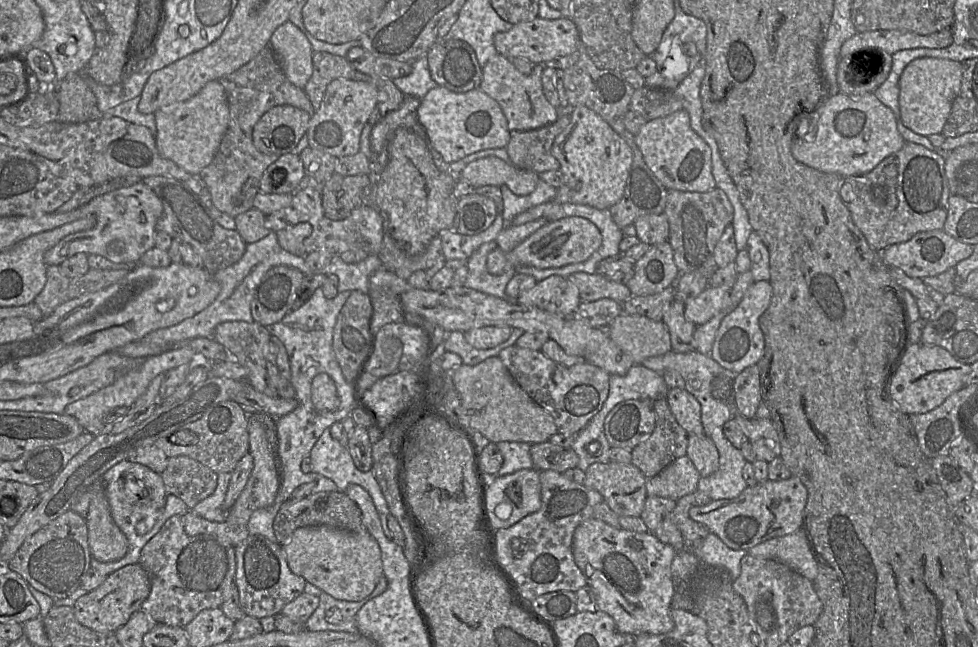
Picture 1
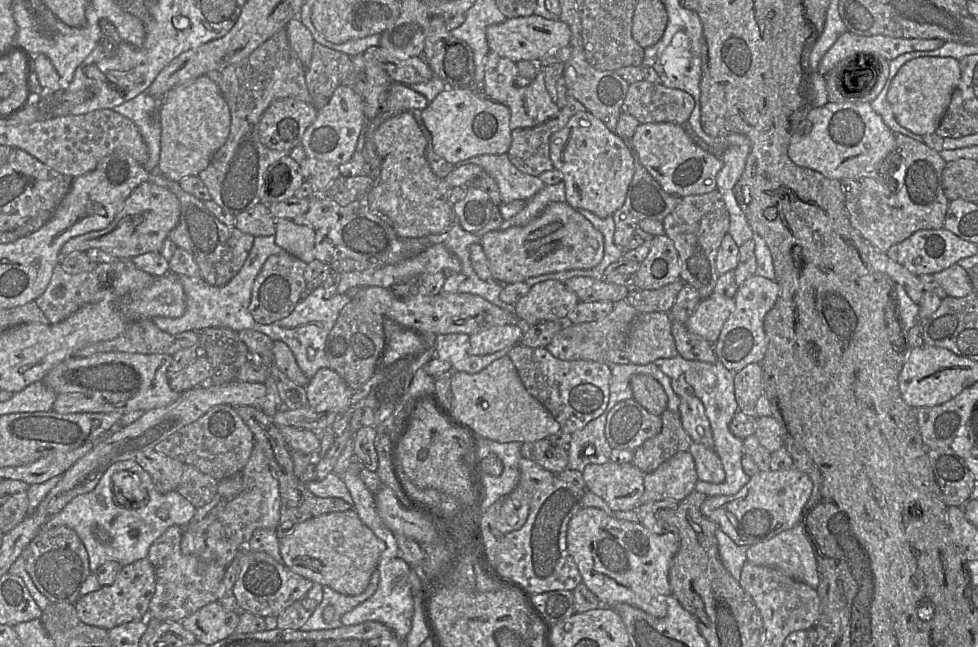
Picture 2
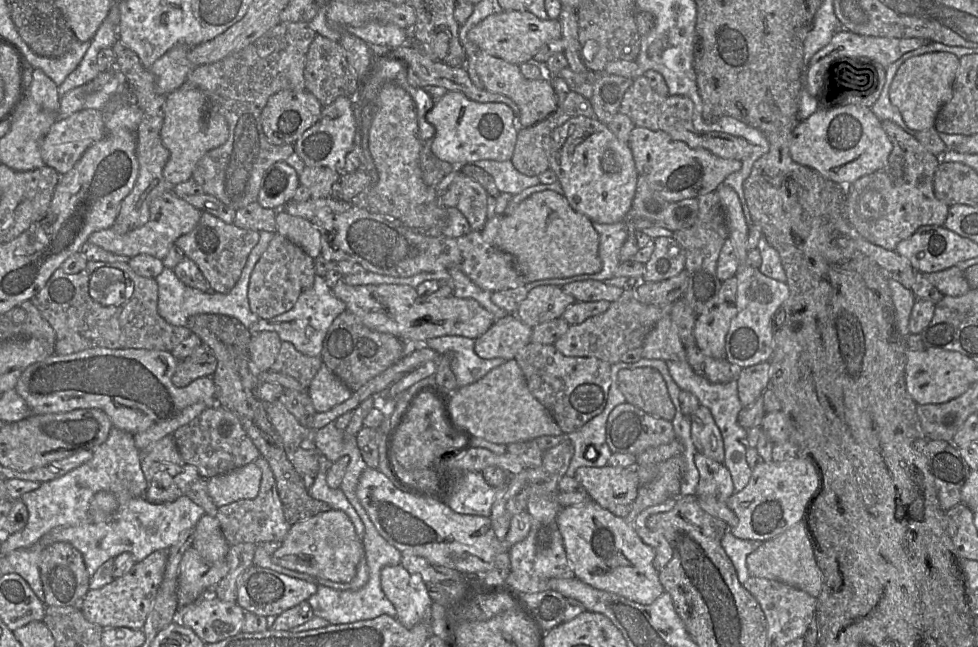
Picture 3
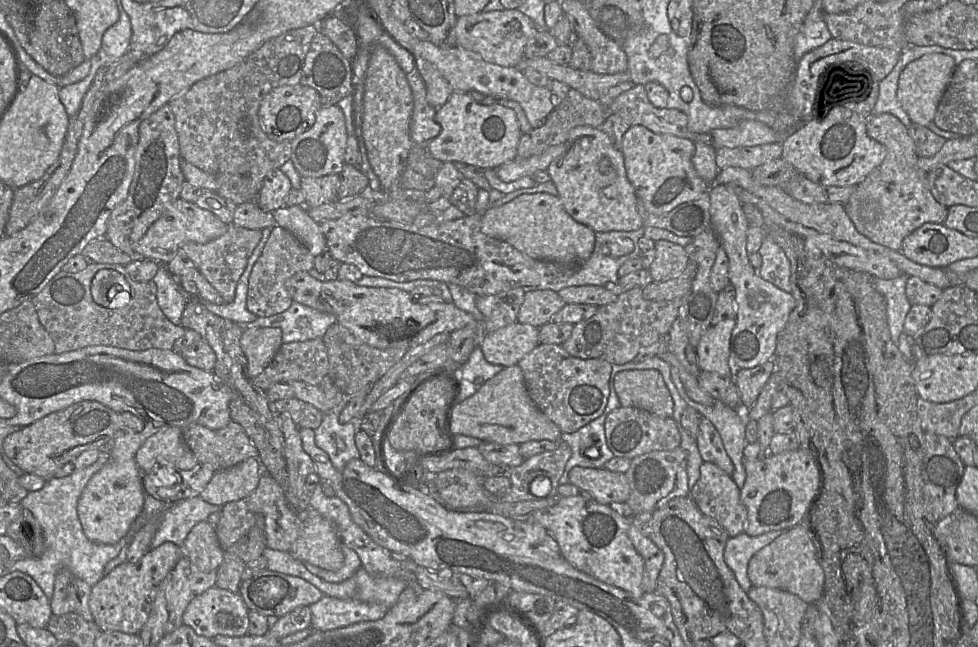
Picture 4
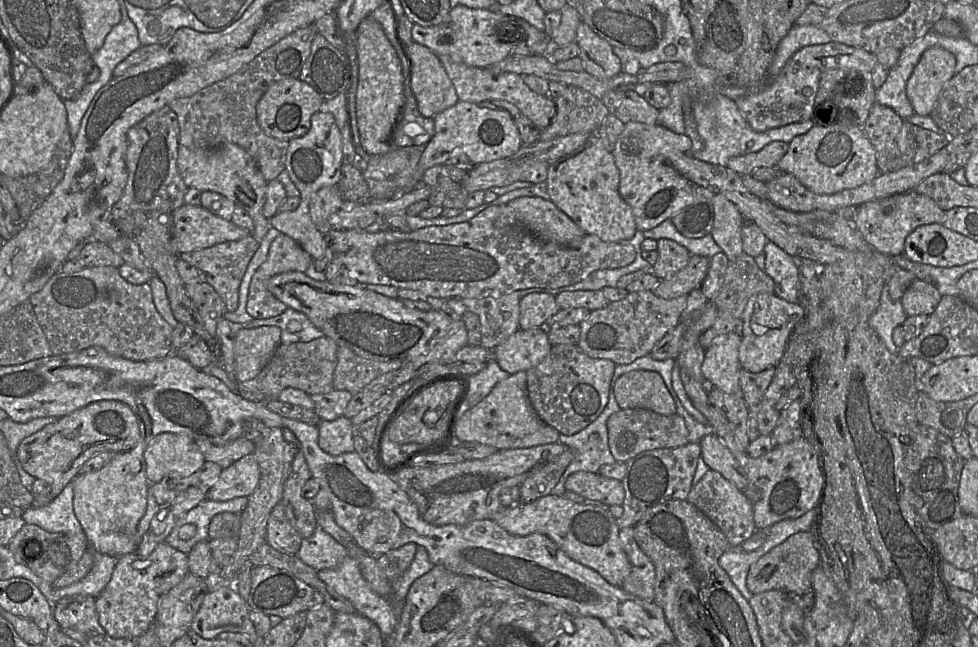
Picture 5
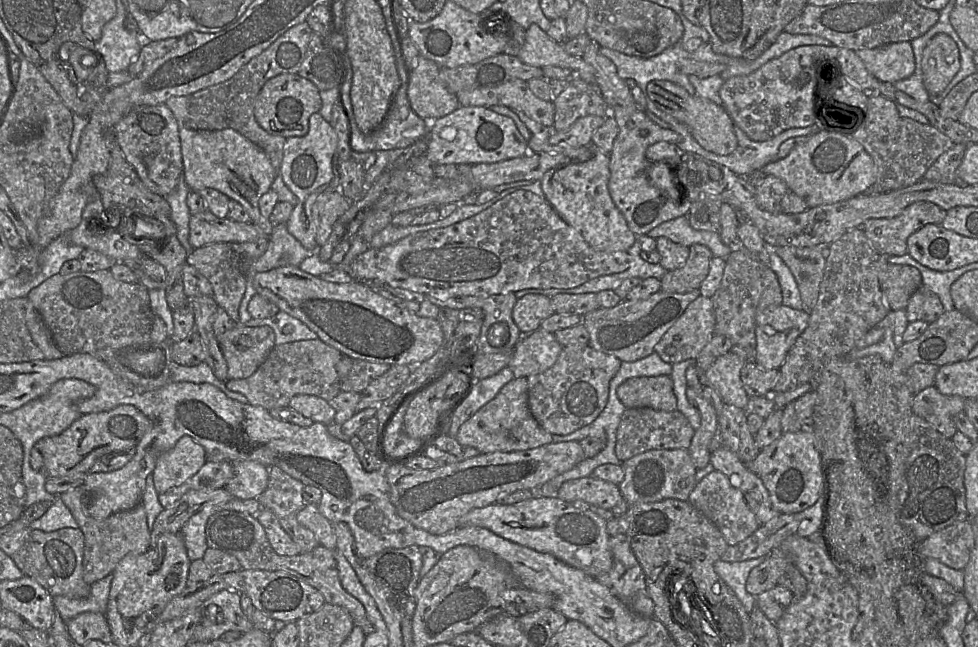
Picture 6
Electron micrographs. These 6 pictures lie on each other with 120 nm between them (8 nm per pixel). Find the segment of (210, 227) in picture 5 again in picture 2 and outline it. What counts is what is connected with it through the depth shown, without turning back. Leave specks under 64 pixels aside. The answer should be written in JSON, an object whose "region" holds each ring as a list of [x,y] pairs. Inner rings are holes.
{"region":[[[143,182],[124,201],[109,226],[69,239],[62,246],[60,254],[63,257],[73,252],[86,252],[97,248],[119,260],[131,260],[148,252],[160,253],[170,231],[177,226],[179,216],[180,202],[168,188]]]}

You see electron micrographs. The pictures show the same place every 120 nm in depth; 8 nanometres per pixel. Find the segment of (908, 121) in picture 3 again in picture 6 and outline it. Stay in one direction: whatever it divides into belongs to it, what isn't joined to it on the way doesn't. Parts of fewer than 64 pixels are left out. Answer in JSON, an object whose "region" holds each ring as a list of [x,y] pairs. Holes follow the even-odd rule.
{"region":[[[945,33],[934,35],[923,50],[921,67],[930,97],[941,94],[960,69],[956,42]]]}

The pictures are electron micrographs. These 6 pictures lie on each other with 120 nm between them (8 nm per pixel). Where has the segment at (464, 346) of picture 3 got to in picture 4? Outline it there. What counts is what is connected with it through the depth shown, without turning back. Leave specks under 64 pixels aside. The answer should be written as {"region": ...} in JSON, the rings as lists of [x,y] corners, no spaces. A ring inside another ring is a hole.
{"region":[[[475,347],[457,372],[461,384],[459,402],[476,393],[486,381],[502,371],[503,368],[502,365],[489,363],[481,348]]]}

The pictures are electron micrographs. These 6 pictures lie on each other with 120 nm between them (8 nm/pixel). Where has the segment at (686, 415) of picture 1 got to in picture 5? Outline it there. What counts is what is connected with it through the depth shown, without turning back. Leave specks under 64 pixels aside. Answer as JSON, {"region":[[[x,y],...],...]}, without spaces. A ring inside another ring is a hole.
{"region":[[[711,432],[700,441],[701,457],[705,463],[731,481],[754,504],[761,498],[759,488],[752,484],[746,472],[718,435]]]}

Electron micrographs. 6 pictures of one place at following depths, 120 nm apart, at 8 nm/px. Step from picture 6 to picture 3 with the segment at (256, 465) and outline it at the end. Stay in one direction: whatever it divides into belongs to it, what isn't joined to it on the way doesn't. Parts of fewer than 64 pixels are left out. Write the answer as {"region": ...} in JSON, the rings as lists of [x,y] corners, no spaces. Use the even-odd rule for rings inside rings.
{"region":[[[254,462],[207,481],[210,498],[217,507],[234,501],[255,498],[260,489],[261,470]]]}

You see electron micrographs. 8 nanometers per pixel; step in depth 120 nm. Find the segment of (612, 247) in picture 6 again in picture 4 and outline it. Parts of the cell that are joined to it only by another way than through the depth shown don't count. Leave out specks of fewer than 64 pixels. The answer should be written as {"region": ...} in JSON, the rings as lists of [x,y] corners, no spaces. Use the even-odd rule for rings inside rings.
{"region":[[[573,128],[565,141],[565,151],[550,163],[546,171],[557,188],[566,212],[594,232],[634,231],[643,228],[644,223],[638,213],[638,199],[626,174],[623,153],[613,146],[609,136],[600,128]]]}

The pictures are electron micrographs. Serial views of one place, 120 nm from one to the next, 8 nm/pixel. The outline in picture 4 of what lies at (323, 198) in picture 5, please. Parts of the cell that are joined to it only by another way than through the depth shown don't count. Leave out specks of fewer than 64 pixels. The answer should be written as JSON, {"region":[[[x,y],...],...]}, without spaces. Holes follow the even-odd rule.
{"region":[[[329,174],[321,177],[302,177],[301,189],[306,197],[304,207],[317,207],[338,200],[338,186],[338,174]]]}

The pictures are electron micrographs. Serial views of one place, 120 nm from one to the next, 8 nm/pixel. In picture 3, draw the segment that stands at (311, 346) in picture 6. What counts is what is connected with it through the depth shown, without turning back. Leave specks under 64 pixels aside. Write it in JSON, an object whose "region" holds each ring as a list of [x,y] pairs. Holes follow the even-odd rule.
{"region":[[[282,341],[278,356],[268,371],[289,375],[307,389],[322,364],[321,356],[307,356],[290,342]]]}

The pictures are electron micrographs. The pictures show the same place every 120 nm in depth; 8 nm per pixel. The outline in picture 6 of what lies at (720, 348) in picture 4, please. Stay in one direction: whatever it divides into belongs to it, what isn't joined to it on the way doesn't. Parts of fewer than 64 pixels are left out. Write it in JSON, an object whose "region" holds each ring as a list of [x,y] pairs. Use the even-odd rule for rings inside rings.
{"region":[[[729,351],[717,358],[704,374],[724,403],[749,411],[750,397],[741,380],[741,371],[746,362],[736,353]]]}

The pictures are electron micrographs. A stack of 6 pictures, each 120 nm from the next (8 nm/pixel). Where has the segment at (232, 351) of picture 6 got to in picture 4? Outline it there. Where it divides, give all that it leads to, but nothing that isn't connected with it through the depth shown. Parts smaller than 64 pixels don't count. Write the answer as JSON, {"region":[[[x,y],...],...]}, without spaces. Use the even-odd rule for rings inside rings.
{"region":[[[262,327],[243,330],[240,345],[247,359],[247,374],[251,379],[270,364],[282,344],[281,328]]]}

